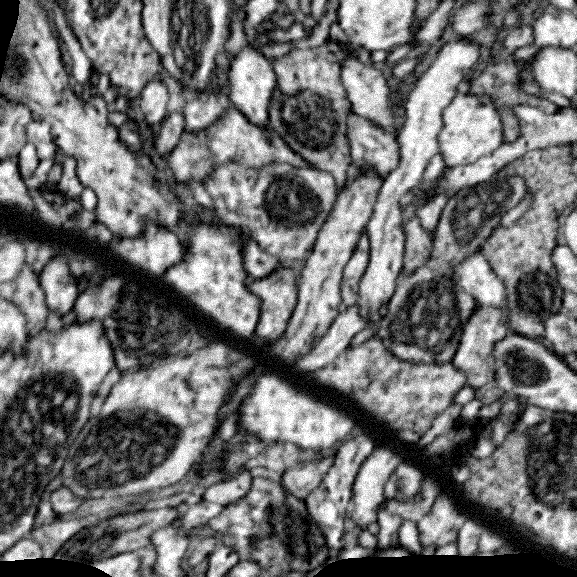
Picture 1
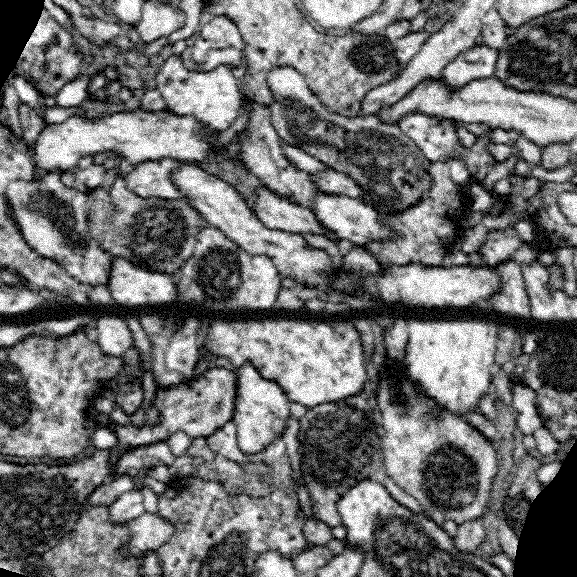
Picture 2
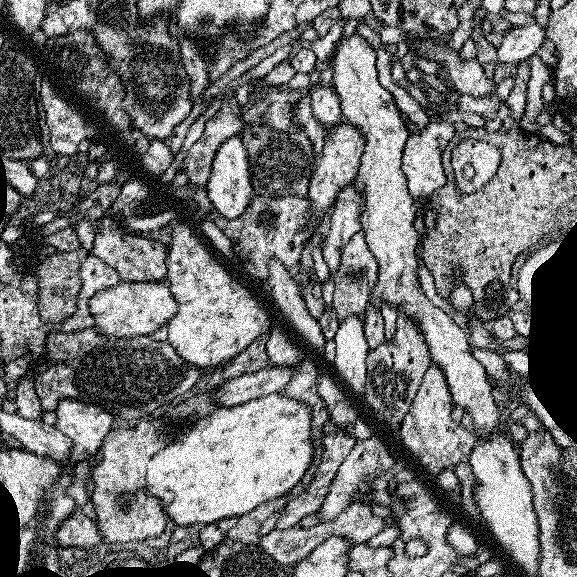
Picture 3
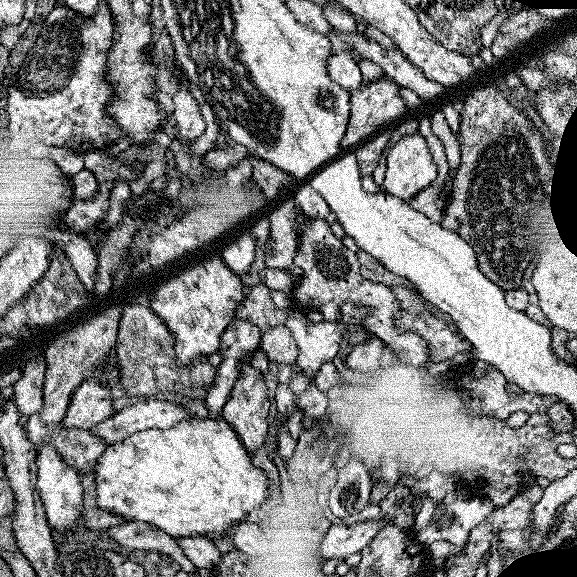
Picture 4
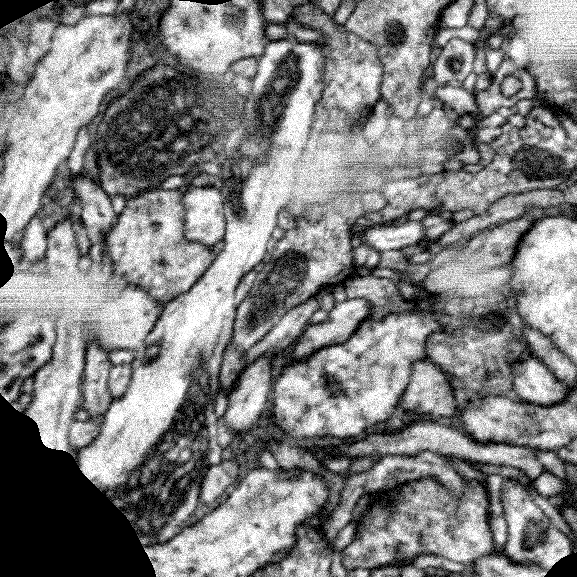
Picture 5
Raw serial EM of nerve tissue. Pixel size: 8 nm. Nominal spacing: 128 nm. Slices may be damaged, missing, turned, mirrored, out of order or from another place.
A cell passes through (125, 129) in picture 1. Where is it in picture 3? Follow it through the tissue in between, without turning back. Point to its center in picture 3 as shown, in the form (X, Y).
(108, 170)

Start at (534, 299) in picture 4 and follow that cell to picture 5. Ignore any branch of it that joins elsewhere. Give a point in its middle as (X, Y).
(246, 67)

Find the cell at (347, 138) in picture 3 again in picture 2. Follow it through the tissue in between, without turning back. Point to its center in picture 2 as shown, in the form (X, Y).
(213, 198)

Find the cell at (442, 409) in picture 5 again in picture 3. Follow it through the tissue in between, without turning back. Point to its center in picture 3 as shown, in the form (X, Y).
(139, 260)

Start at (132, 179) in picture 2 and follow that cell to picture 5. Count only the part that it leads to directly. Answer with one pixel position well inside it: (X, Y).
(118, 382)

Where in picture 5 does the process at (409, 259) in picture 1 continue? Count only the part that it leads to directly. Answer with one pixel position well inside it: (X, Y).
(372, 201)

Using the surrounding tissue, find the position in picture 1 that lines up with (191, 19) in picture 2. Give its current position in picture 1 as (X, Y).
(551, 91)

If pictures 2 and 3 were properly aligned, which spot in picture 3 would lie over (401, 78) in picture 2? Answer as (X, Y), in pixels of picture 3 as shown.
(480, 339)

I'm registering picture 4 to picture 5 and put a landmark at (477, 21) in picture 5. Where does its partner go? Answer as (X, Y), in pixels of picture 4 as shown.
(454, 553)

